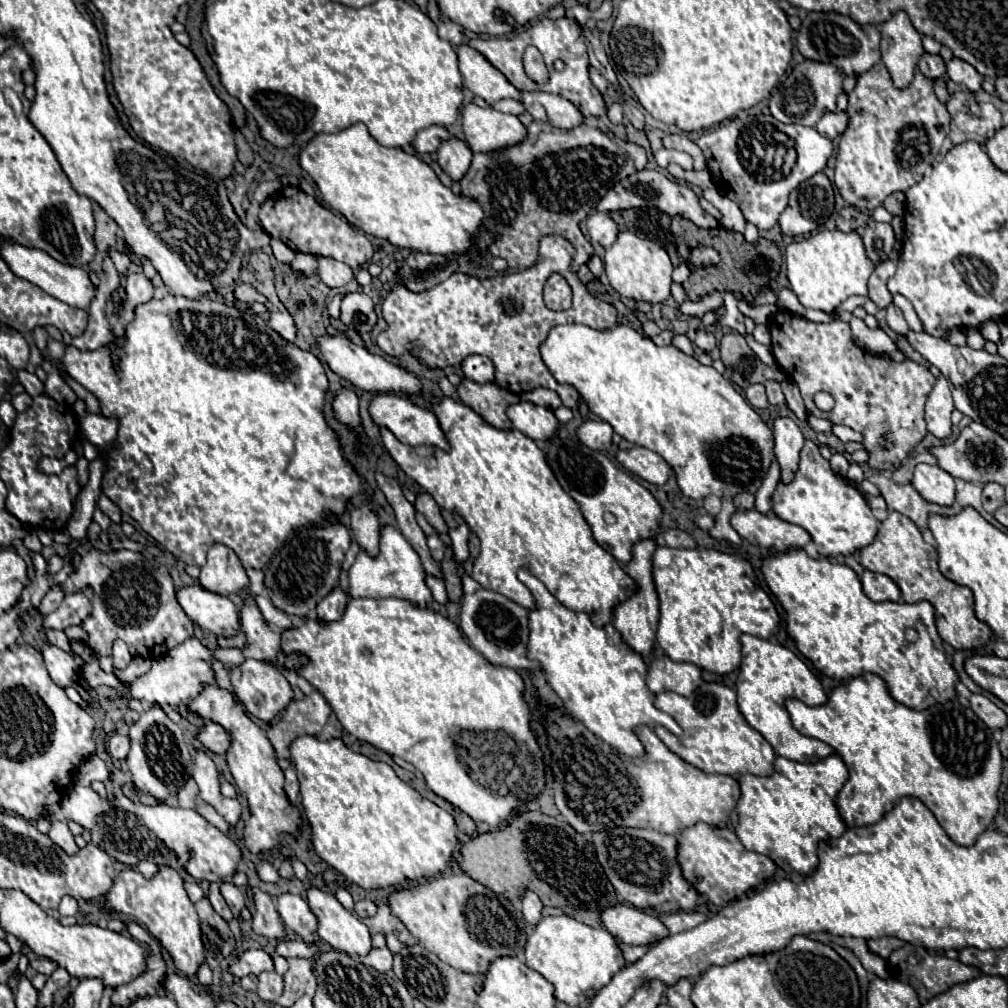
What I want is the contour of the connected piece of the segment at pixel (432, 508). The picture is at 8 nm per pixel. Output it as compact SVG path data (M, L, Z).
M420 493L420 495L416 497L414 507L416 507L418 513L422 513L422 515L426 517L426 521L428 521L438 533L446 533L446 531L448 531L444 519L442 519L442 515L440 515L440 507L436 505L436 501L434 501L428 493Z

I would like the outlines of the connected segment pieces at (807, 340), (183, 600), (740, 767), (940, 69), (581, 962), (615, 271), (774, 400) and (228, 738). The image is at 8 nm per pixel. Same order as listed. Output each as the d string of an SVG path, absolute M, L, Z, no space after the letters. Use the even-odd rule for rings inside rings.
M778 311L770 317L770 333L772 333L772 355L776 363L786 371L786 375L800 387L800 393L804 397L806 409L810 415L824 417L832 421L834 425L846 425L854 431L860 431L864 435L862 445L870 451L870 467L874 469L894 469L900 465L902 459L908 457L908 453L920 443L920 439L926 435L926 421L924 421L924 403L928 399L928 393L934 385L934 375L922 365L912 359L906 359L904 363L896 363L890 357L878 357L870 355L868 351L860 349L852 341L850 325L844 321L830 321L830 323L814 323L808 321L796 313L790 311ZM818 391L828 391L836 405L832 411L824 413L820 411L812 397Z
M200 585L184 587L176 593L178 603L184 613L200 625L204 633L214 633L222 637L234 637L240 633L238 607L230 597L206 591Z
M704 683L700 685L700 693L694 697L682 697L678 693L666 691L656 697L656 707L674 717L674 721L684 729L684 737L676 737L668 733L664 727L656 727L656 735L668 745L672 753L682 757L686 763L698 767L704 773L720 773L720 775L768 775L772 773L772 765L776 753L772 745L752 729L742 717L736 701L736 693L720 683Z
M924 53L918 61L918 69L926 75L926 77L932 77L932 79L940 79L940 77L946 77L946 63L940 55L930 55L930 53Z
M568 915L544 917L528 937L524 953L526 965L546 977L556 989L556 999L566 1005L582 1003L590 993L600 991L614 973L626 965L618 941L606 929L590 927Z
M630 231L620 233L616 243L604 255L604 267L606 267L610 285L622 297L628 297L634 301L648 301L648 303L662 303L670 297L670 285L672 285L670 257L660 245L648 239L640 239Z
M768 381L768 383L764 383L764 387L766 387L766 391L768 391L768 401L770 401L770 405L780 405L780 403L784 403L784 395L782 395L780 383Z
M208 723L200 729L198 739L202 741L202 745L218 755L224 755L232 743L232 735L228 733L228 729L224 729L222 725L216 723Z

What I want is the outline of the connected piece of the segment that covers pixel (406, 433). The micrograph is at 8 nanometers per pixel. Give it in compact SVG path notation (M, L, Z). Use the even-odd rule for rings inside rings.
M380 393L370 403L370 415L378 427L388 427L396 435L396 439L406 445L432 445L432 447L440 447L440 449L448 451L448 439L446 439L444 431L440 429L436 415L430 409L414 405L410 399Z

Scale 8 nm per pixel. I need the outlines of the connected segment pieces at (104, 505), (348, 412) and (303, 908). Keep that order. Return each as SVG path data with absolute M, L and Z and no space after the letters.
M104 495L98 499L98 507L102 509L102 513L106 513L114 523L120 523L120 509L110 501L110 499L106 499Z
M342 389L334 399L334 413L336 419L360 429L360 415L358 415L358 397L350 389Z
M290 893L280 895L276 899L276 909L278 909L284 925L288 929L292 929L294 933L298 933L306 945L324 943L316 933L318 921L316 921L314 913L308 909L308 903L300 895L290 895Z

